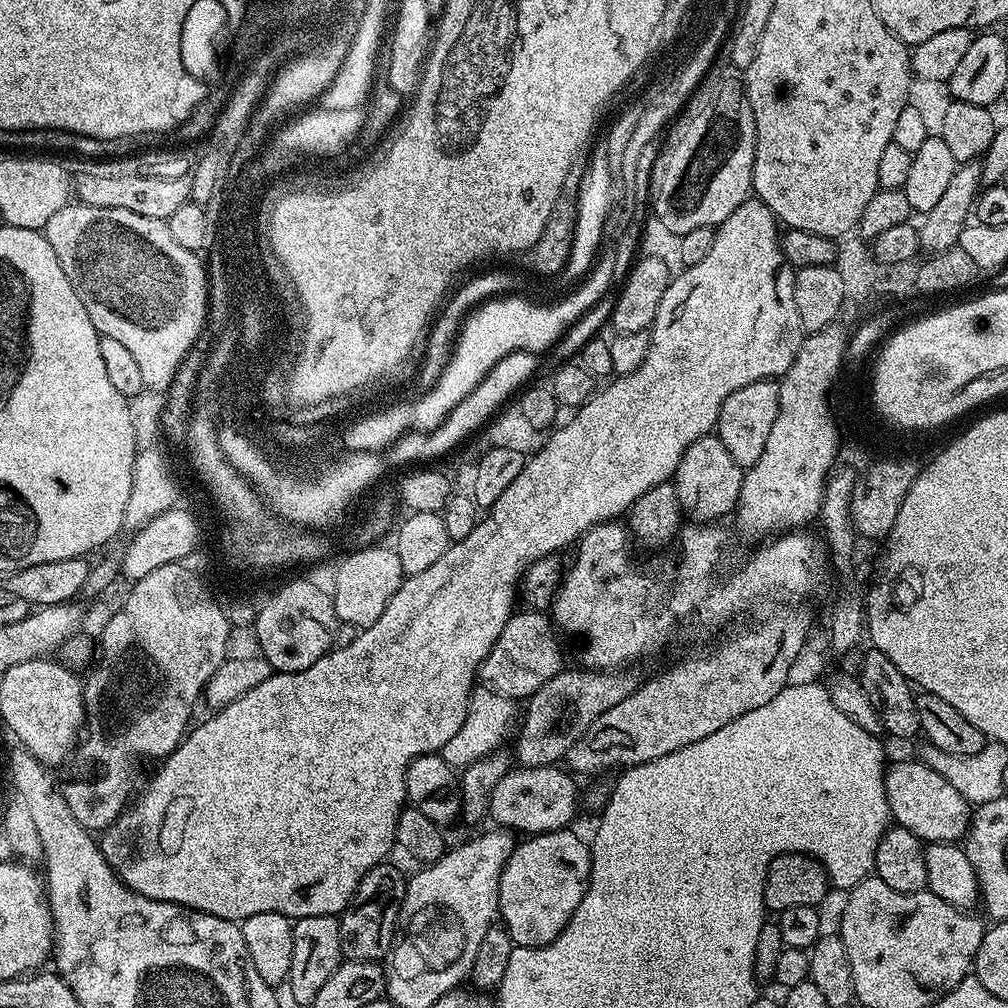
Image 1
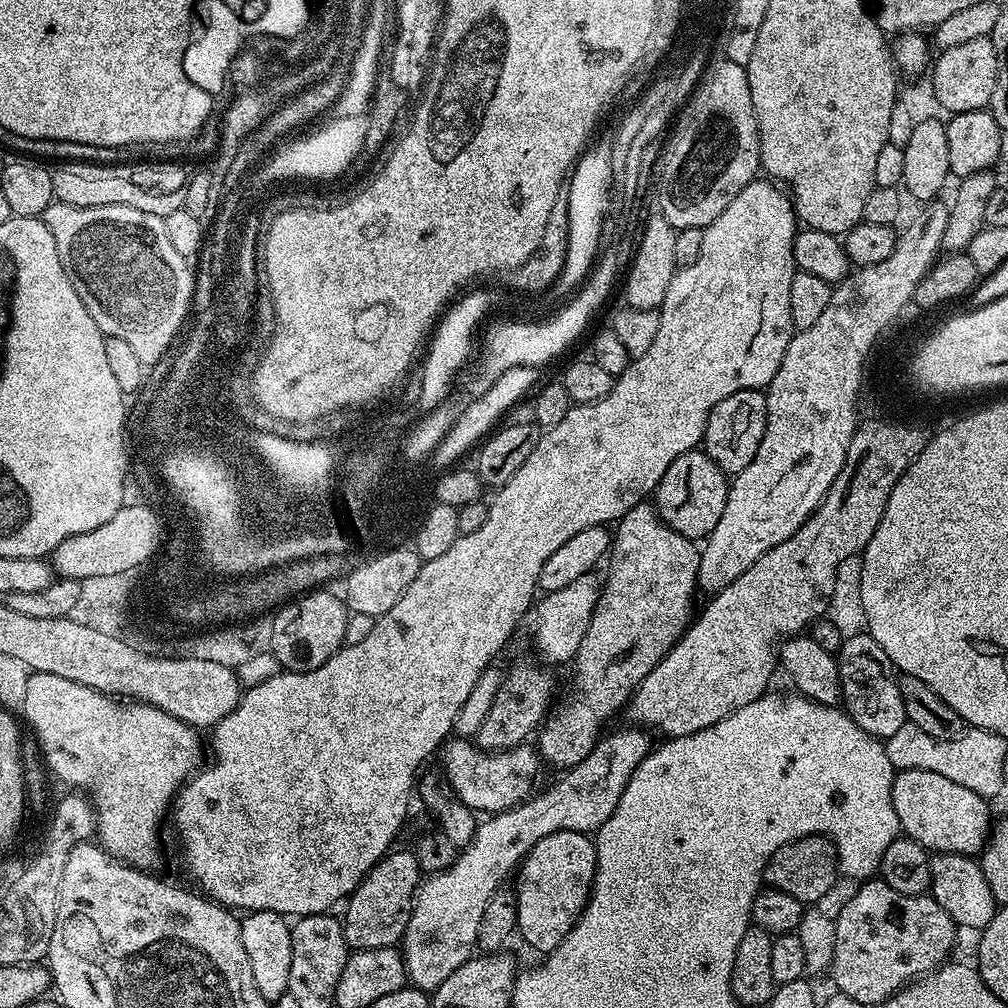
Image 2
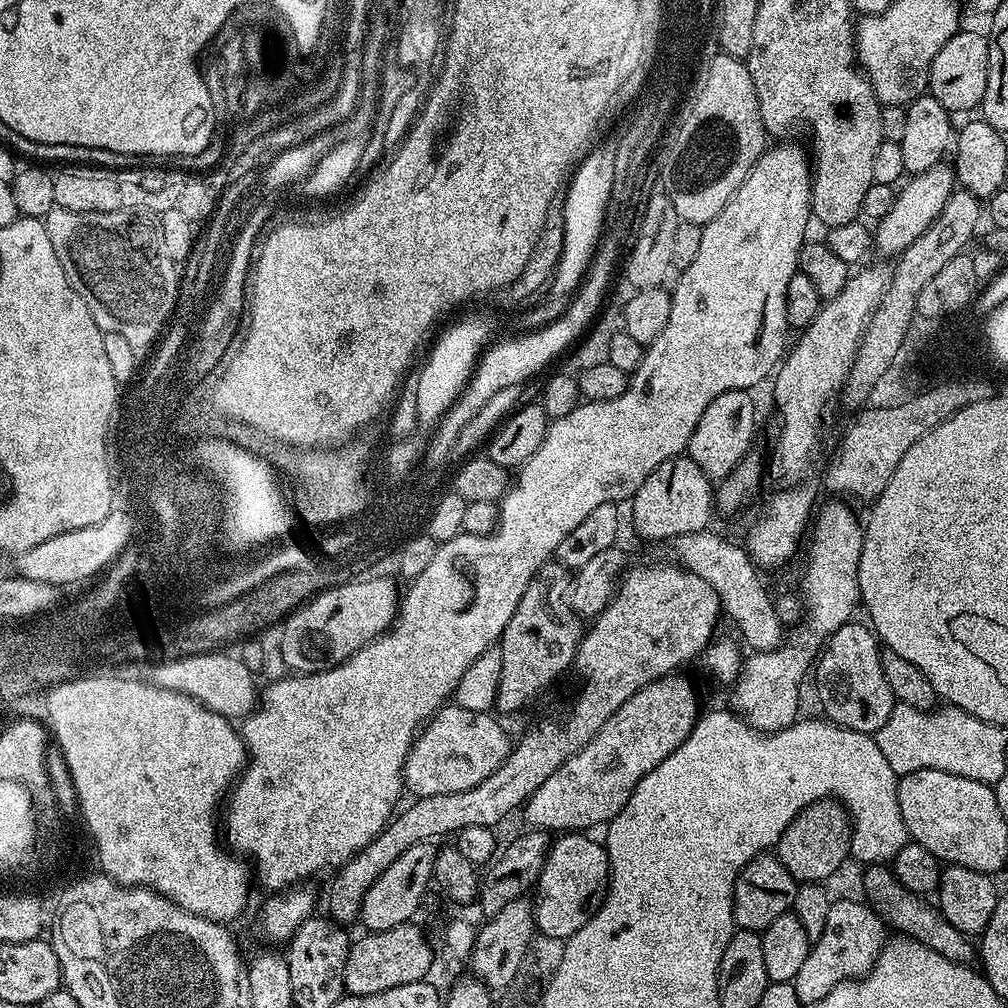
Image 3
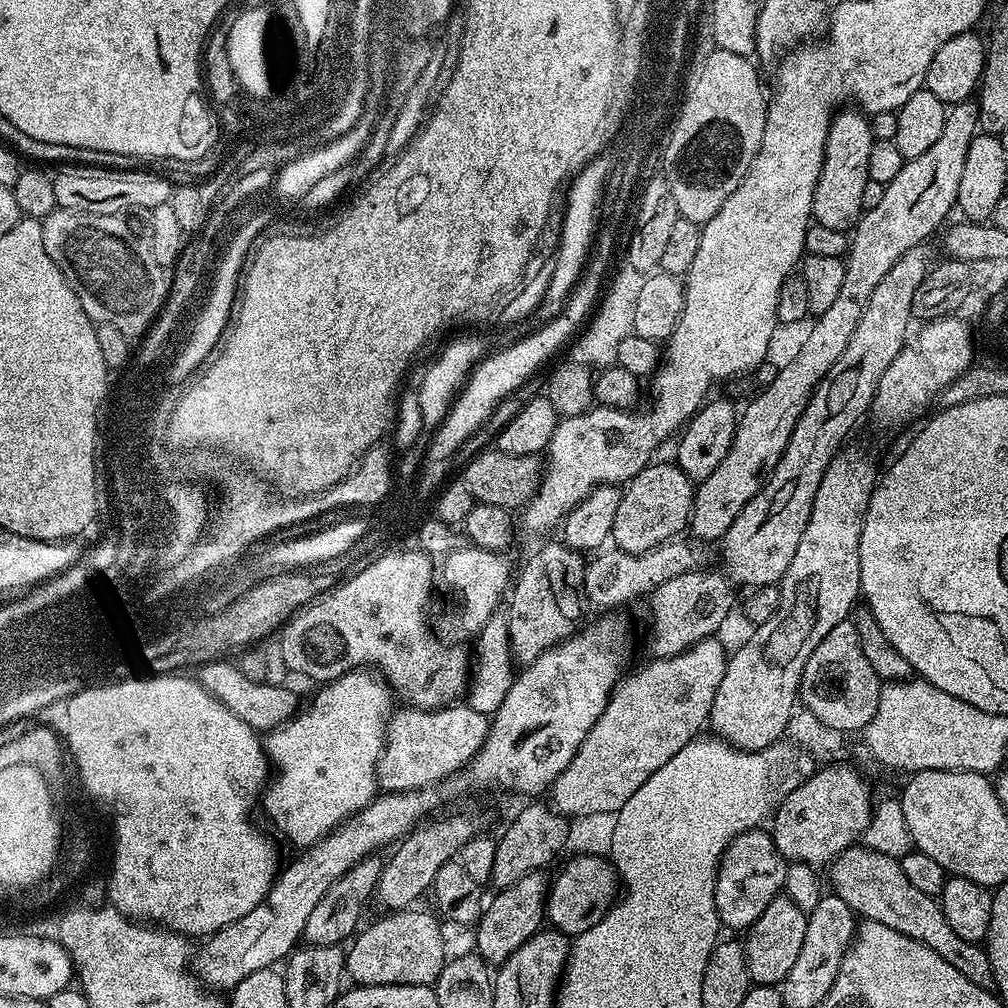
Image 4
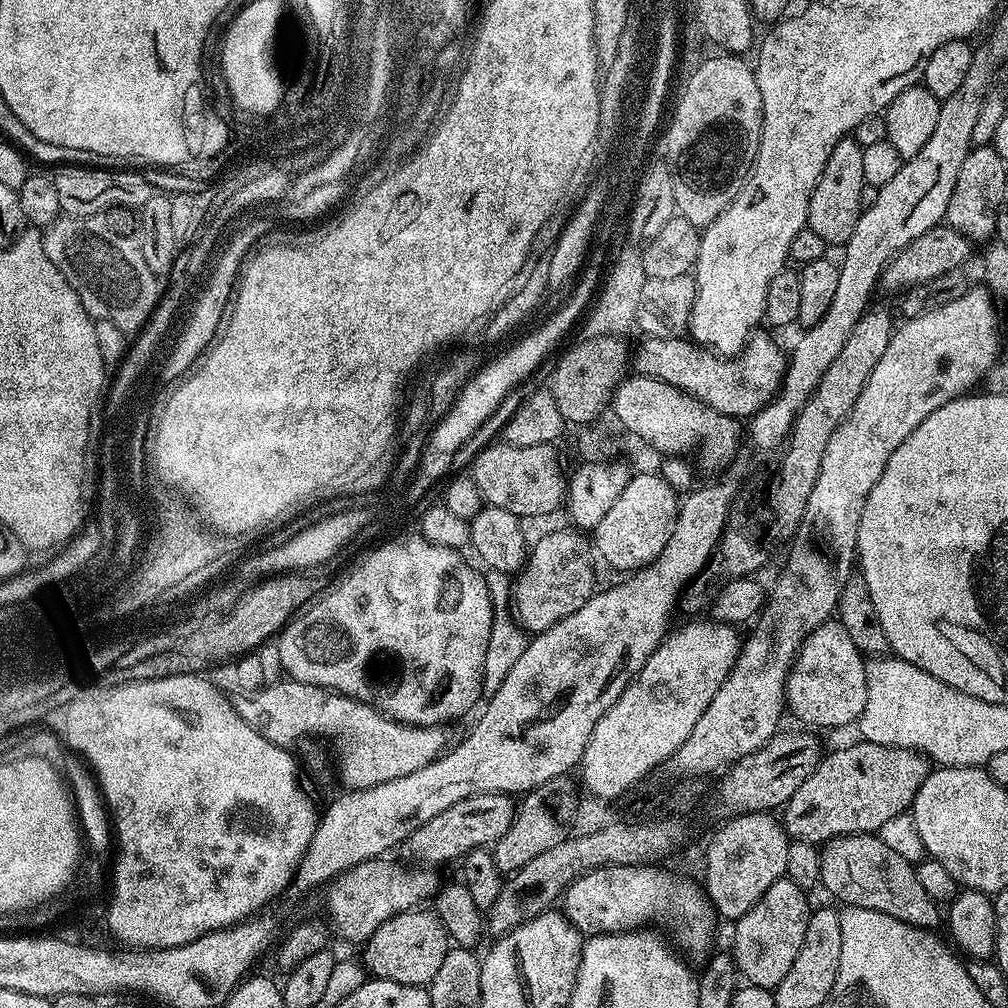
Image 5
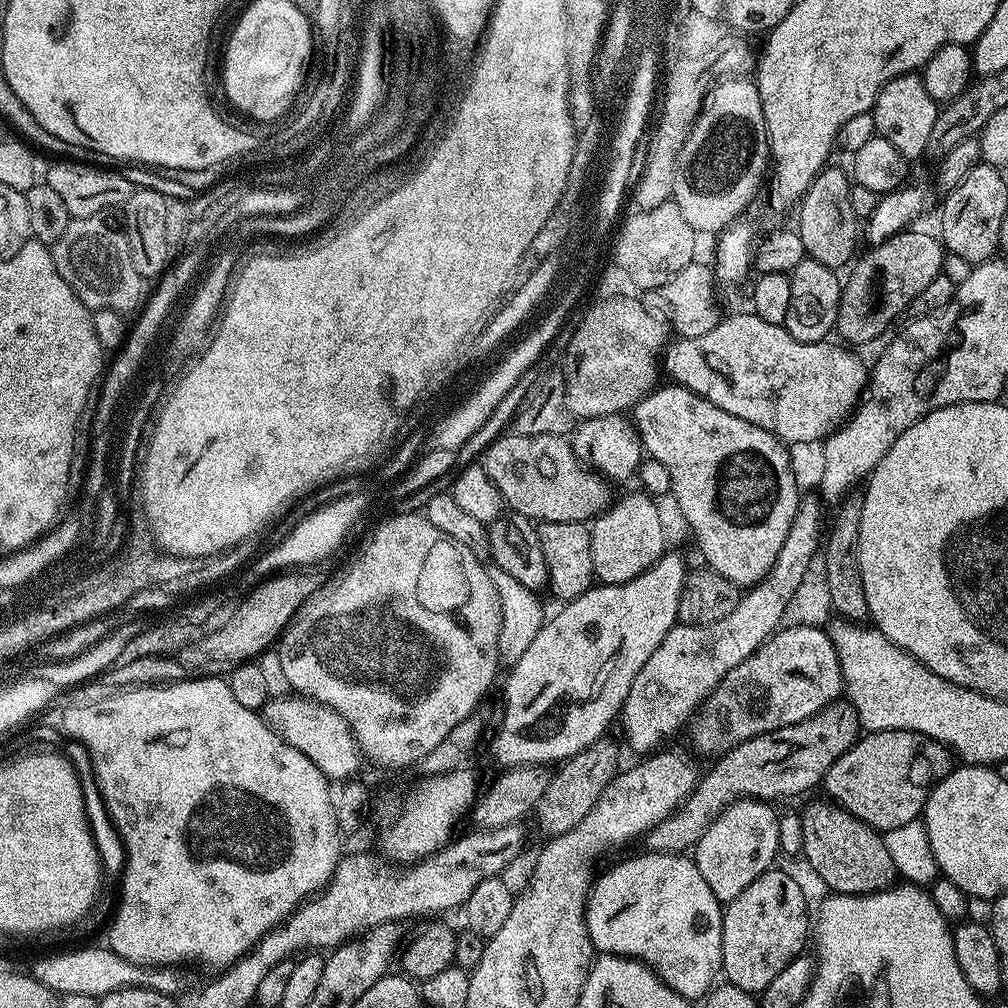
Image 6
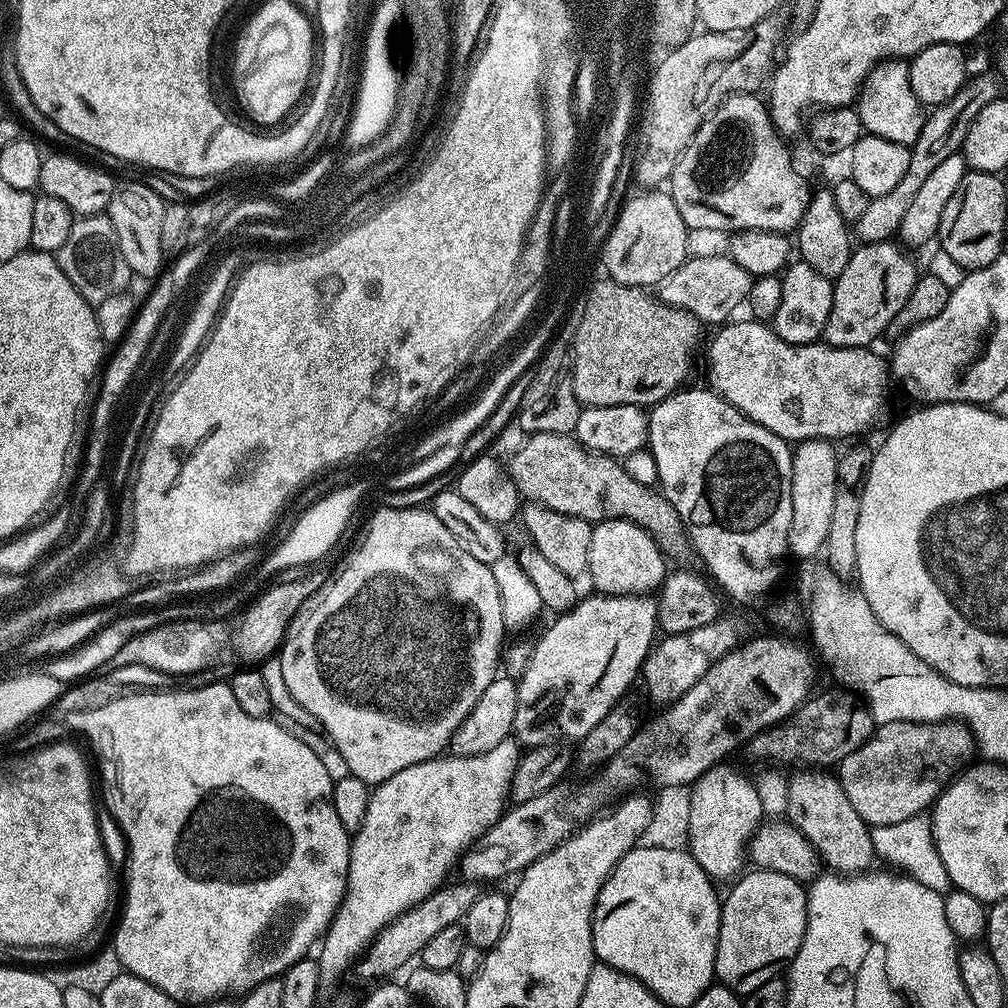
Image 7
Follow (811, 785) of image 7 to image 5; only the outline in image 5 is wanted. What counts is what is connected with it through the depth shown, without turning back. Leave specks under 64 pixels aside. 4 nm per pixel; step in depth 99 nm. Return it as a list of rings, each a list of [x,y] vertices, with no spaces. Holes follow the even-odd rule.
[[[859,832],[853,836],[833,836],[824,841],[819,849],[820,854],[820,884],[836,900],[841,900],[841,905],[850,908],[865,908],[866,910],[878,910],[882,914],[890,914],[890,918],[898,918],[907,924],[913,924],[915,928],[935,929],[936,923],[941,923],[942,912],[935,900],[922,890],[918,883],[918,874],[914,865],[906,862],[896,851],[890,850],[886,842],[882,842],[879,835],[870,832]]]

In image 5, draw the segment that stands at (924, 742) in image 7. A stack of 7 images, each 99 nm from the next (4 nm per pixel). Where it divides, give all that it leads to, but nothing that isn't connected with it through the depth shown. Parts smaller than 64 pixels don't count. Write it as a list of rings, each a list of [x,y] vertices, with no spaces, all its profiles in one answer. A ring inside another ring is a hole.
[[[859,742],[849,748],[840,748],[821,759],[820,765],[794,790],[794,794],[782,809],[782,823],[785,832],[792,840],[805,840],[817,846],[833,836],[853,836],[859,832],[879,833],[890,818],[905,815],[911,809],[914,798],[926,782],[930,771],[930,761],[922,752],[915,752],[912,748],[895,748]]]

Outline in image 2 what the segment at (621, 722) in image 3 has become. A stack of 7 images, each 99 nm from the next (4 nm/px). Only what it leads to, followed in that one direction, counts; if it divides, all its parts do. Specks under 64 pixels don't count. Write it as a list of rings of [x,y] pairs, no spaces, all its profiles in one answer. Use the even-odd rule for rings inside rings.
[[[636,726],[628,727],[632,728],[624,728],[613,736],[605,735],[597,740],[594,750],[590,750],[590,754],[586,754],[586,758],[582,758],[578,766],[567,769],[561,775],[564,777],[554,781],[545,792],[537,791],[527,802],[481,819],[477,823],[474,838],[457,855],[456,861],[446,870],[429,875],[421,883],[416,889],[410,922],[406,926],[402,941],[404,970],[411,987],[434,990],[442,981],[450,978],[450,974],[454,974],[458,966],[467,962],[473,955],[480,938],[482,914],[486,914],[486,902],[493,900],[500,882],[506,879],[510,872],[517,871],[518,865],[528,855],[529,850],[539,840],[546,838],[546,834],[554,834],[562,830],[592,834],[604,825],[610,814],[614,814],[614,806],[618,806],[618,798],[622,798],[622,790],[626,790],[626,782],[650,751],[649,733]]]

